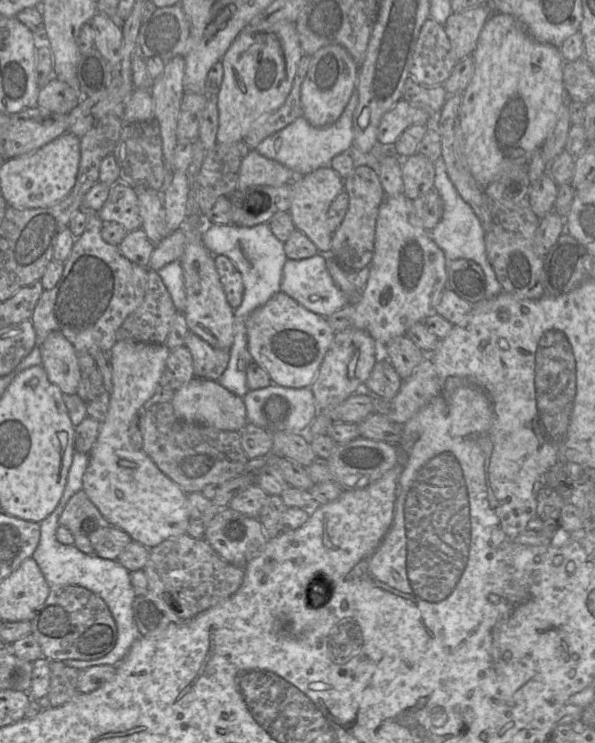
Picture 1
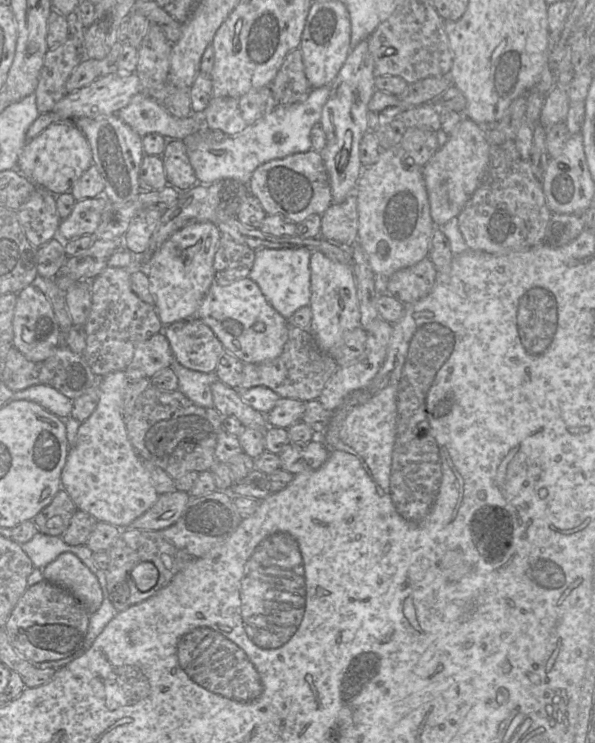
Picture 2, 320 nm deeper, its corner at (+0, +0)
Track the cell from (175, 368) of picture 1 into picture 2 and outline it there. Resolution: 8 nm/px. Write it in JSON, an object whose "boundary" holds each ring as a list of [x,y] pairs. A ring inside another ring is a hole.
{"boundary":[[[159,332],[135,347],[133,359],[124,372],[129,381],[151,379],[163,368],[170,367],[173,359],[167,338]]]}

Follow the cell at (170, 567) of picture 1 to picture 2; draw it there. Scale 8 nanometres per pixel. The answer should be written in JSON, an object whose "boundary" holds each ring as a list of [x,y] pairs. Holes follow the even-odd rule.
{"boundary":[[[121,529],[118,538],[106,552],[109,556],[109,565],[104,571],[107,581],[107,590],[109,599],[118,612],[124,611],[130,606],[155,595],[160,589],[164,588],[167,581],[169,584],[177,573],[196,559],[191,554],[178,549],[167,541],[162,536],[161,530]],[[144,561],[152,562],[159,572],[157,584],[148,591],[140,591],[131,577],[132,569]]]}

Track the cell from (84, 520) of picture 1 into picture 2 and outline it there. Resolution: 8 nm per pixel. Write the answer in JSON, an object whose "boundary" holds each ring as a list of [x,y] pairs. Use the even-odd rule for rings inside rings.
{"boundary":[[[60,489],[52,502],[32,520],[38,531],[51,536],[61,536],[70,524],[77,507],[64,489]]]}

